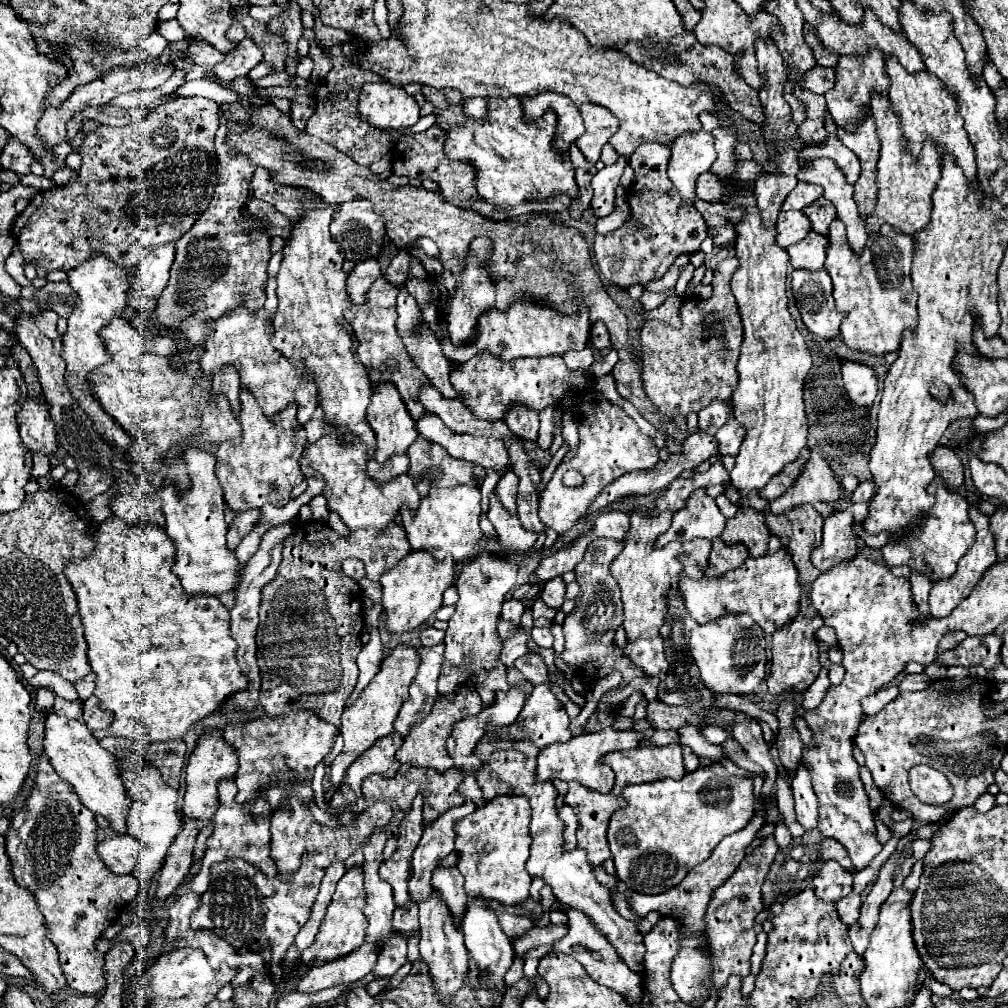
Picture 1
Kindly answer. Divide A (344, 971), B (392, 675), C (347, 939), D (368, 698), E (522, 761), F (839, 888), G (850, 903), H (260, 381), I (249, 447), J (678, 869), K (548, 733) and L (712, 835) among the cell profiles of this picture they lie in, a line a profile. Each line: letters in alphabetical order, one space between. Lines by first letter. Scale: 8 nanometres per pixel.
A
B D
C
E
F
G
H
I
J L
K

